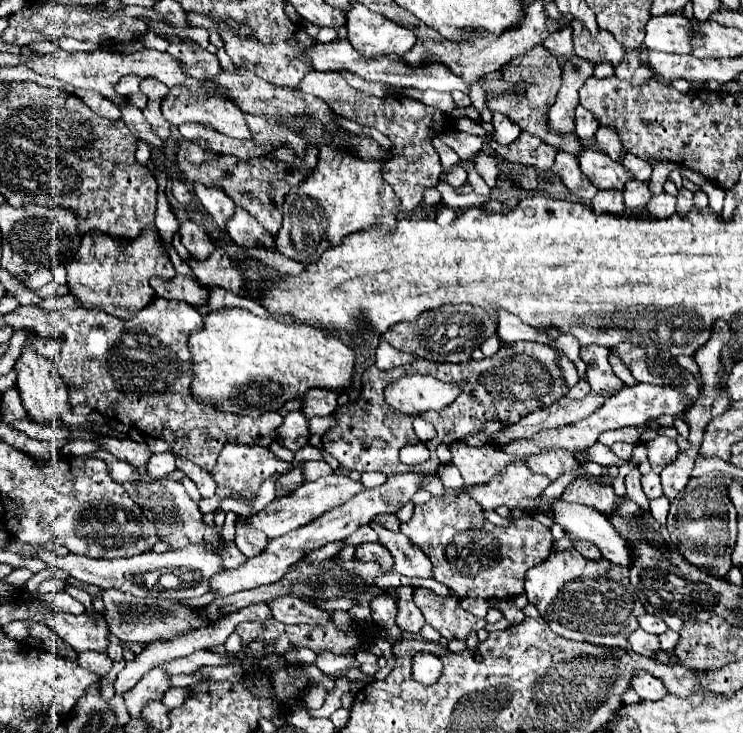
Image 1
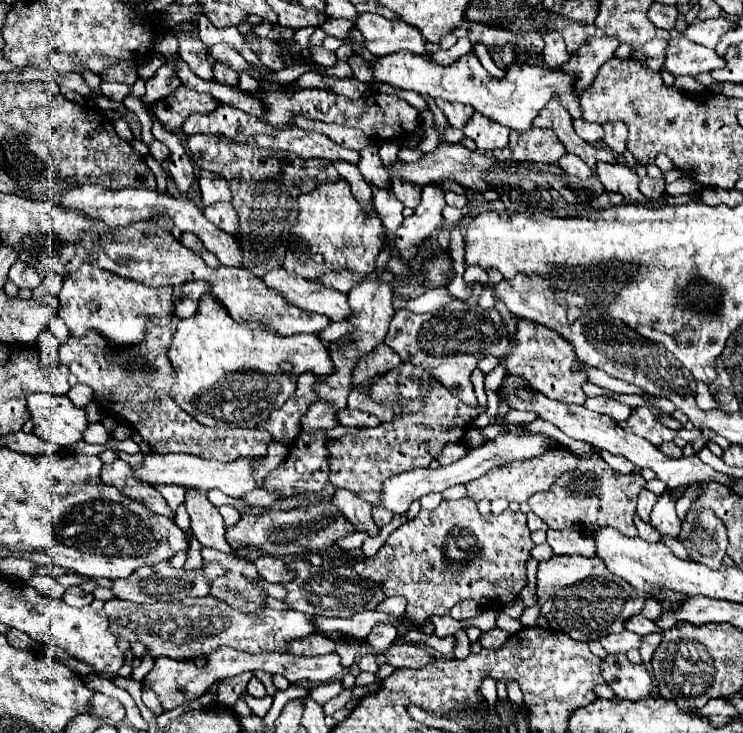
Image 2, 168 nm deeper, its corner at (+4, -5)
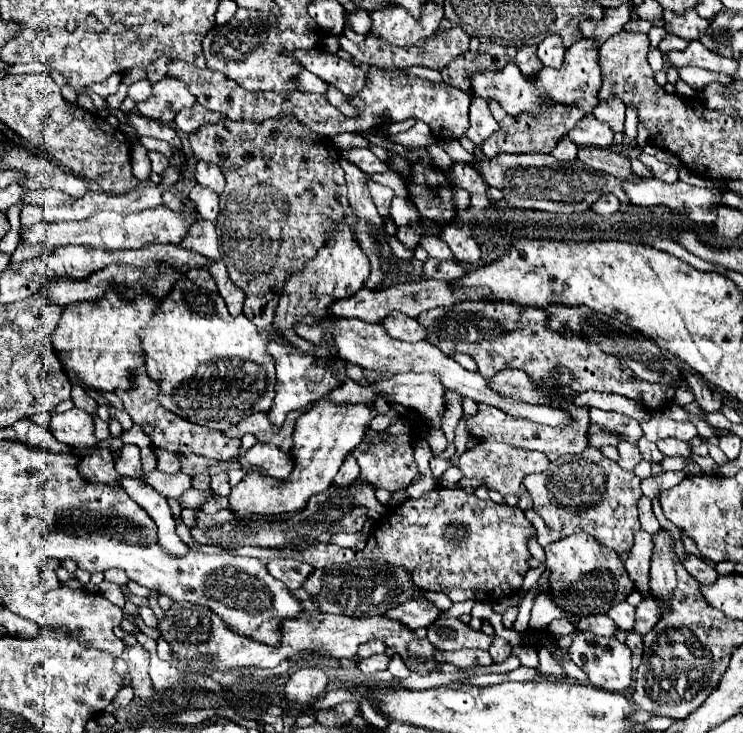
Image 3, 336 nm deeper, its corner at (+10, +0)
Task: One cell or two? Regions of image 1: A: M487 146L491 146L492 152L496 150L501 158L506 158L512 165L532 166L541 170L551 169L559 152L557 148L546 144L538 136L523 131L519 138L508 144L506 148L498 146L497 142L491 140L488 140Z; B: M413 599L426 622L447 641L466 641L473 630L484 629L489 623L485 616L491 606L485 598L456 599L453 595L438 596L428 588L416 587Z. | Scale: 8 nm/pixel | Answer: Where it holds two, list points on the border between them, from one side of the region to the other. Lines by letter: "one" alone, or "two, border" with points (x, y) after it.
A: one
B: two, border (459, 599), (459, 605), (463, 609), (477, 616), (485, 617)

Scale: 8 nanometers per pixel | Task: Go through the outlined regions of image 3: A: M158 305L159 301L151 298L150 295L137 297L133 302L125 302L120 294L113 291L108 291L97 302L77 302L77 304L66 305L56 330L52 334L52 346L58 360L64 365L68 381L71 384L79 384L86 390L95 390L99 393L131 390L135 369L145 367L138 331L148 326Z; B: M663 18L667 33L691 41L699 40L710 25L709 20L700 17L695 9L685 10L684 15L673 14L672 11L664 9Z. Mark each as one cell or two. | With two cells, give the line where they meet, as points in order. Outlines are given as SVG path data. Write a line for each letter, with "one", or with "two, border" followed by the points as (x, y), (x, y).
A: one
B: one

